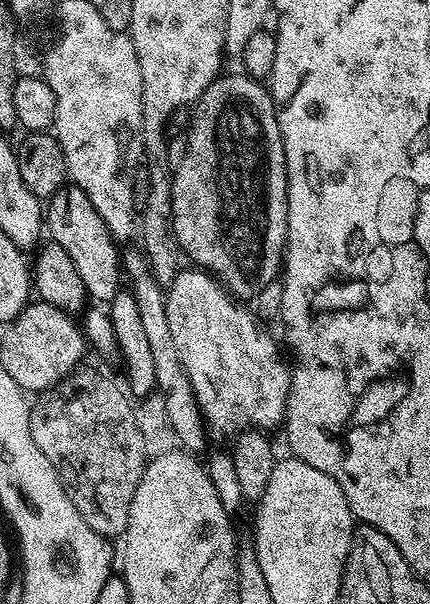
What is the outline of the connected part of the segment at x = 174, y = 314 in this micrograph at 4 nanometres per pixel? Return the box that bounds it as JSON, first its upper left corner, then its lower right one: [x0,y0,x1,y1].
[165,269,291,437]

